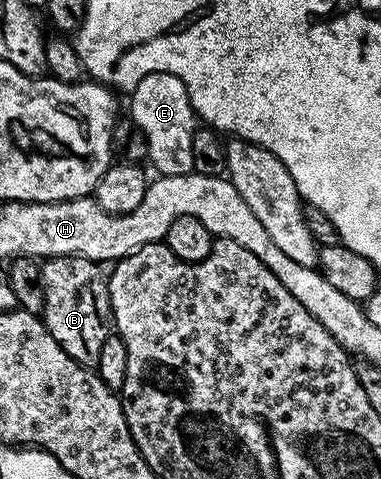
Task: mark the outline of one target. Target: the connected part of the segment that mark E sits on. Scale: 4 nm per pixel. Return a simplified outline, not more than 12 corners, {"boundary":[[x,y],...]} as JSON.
{"boundary":[[152,72],[129,91],[162,176],[194,173],[196,115],[182,81]]}

